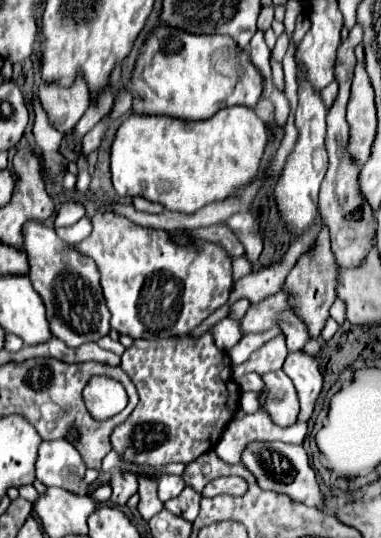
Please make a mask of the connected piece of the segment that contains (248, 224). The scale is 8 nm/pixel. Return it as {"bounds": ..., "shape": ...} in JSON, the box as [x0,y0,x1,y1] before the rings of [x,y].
{"bounds":[226,212,262,272],"shape":[[[238,212],[226,220],[226,226],[234,232],[240,232],[240,240],[246,246],[246,256],[252,264],[252,272],[258,272],[262,268],[258,260],[262,252],[262,234],[258,230],[258,220],[250,212]]]}

